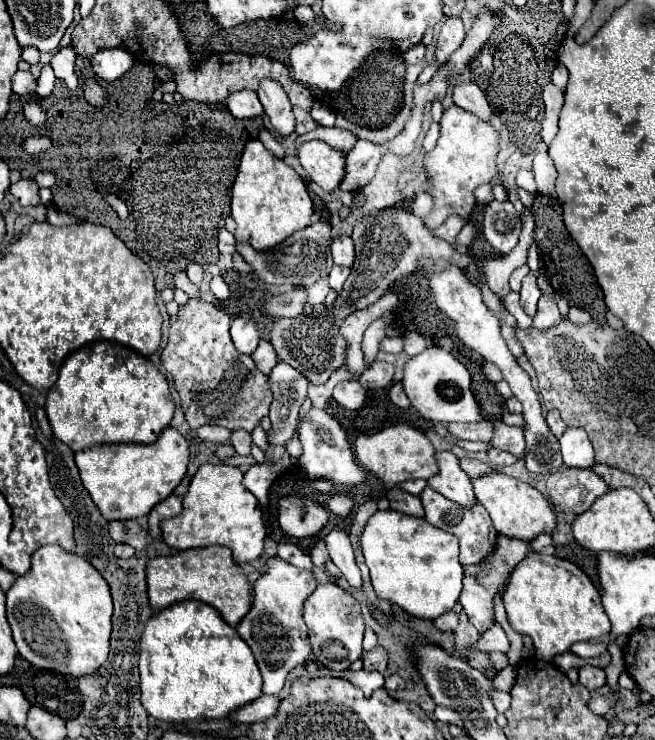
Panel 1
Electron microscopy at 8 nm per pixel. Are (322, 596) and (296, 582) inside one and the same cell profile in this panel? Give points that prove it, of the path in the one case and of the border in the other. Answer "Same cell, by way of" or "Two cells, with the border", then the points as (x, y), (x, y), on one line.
Two cells, with the border (311, 659), (312, 647), (308, 636), (308, 627), (302, 616), (303, 603), (315, 591), (318, 585)

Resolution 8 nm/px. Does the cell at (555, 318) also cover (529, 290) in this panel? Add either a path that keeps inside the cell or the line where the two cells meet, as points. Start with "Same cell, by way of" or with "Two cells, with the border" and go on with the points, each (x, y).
Two cells, with the border (533, 318), (537, 314), (538, 302), (542, 294)

